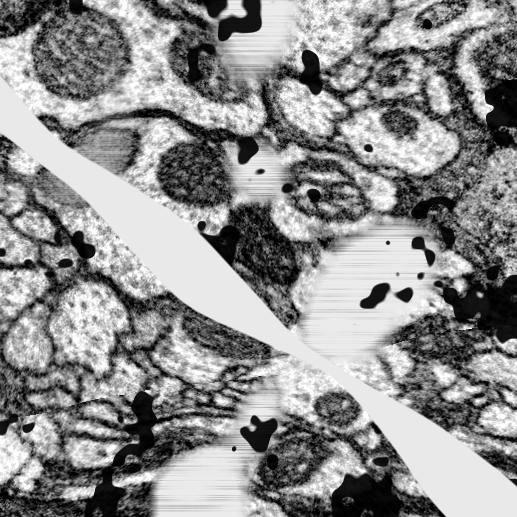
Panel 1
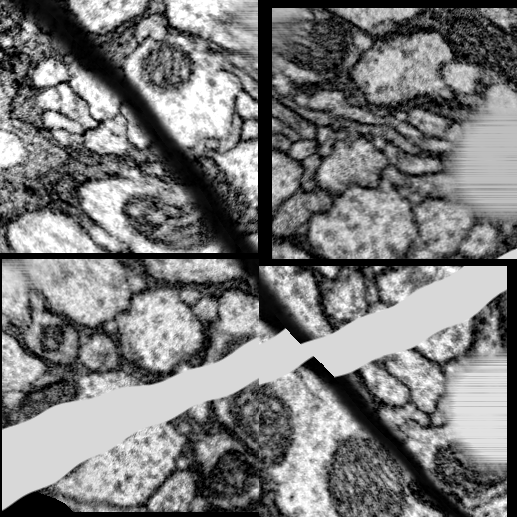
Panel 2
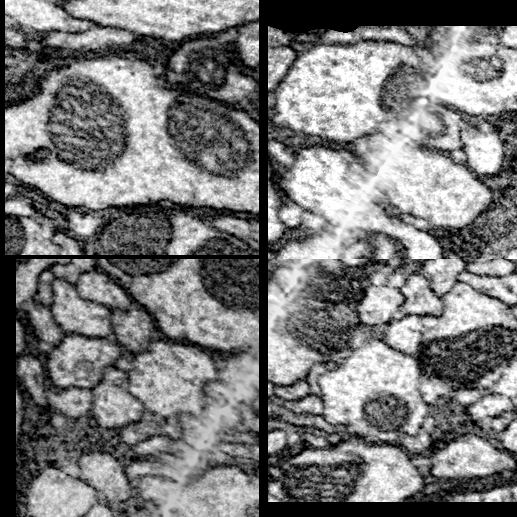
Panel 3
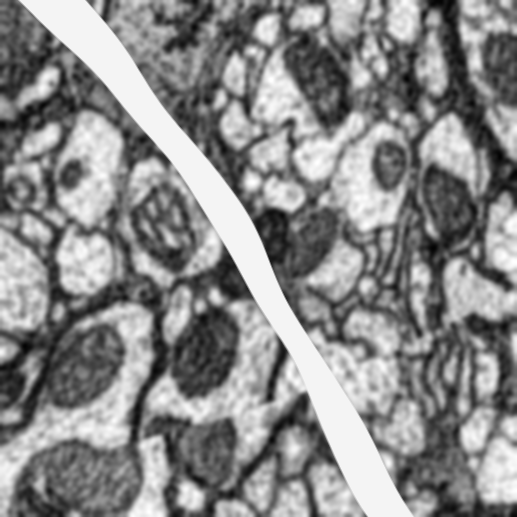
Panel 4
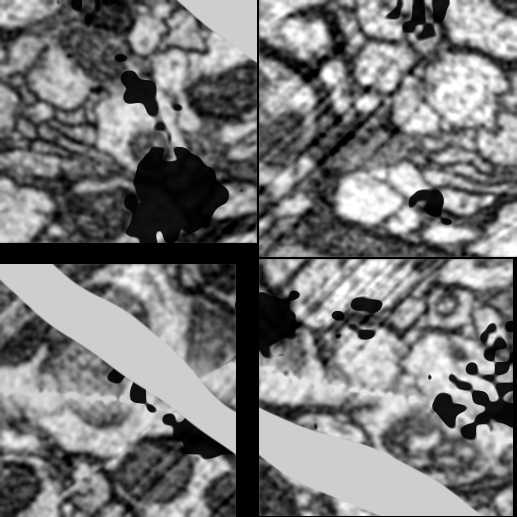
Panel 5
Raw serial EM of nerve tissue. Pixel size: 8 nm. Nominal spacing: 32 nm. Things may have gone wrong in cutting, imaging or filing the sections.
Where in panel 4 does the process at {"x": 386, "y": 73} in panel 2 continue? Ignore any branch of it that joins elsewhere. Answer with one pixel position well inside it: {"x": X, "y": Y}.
{"x": 476, "y": 302}

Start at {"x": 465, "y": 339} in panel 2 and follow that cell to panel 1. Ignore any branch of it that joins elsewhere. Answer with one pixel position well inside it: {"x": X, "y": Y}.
{"x": 11, "y": 291}

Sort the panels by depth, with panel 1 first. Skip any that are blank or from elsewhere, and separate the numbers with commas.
1, 4, 5, 3, 2

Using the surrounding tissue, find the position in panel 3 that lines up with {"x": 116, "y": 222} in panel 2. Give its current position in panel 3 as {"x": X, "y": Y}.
{"x": 407, "y": 238}

